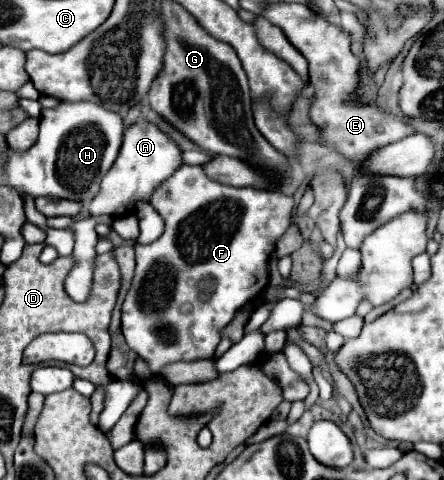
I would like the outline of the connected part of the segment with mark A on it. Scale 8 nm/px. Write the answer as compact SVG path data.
M140 120L134 126L124 130L124 144L120 150L120 156L116 164L110 168L110 172L104 176L98 196L90 202L90 216L126 216L132 214L134 204L138 200L148 200L152 190L164 182L174 170L182 164L180 148L172 138L168 138L164 132L160 132L154 124Z

